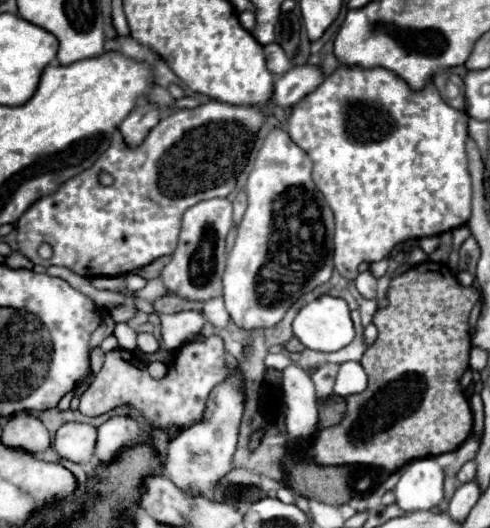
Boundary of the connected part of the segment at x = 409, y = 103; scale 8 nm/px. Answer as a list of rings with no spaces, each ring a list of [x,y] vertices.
[[[341,65],[337,67],[313,93],[303,97],[297,105],[293,105],[293,111],[287,121],[287,133],[289,137],[309,155],[313,161],[313,181],[317,189],[323,193],[325,201],[329,203],[333,215],[335,215],[335,269],[345,277],[345,279],[355,279],[357,277],[357,267],[363,261],[381,261],[385,259],[391,249],[405,239],[421,239],[421,237],[431,237],[431,235],[441,235],[445,231],[451,231],[455,227],[461,227],[469,221],[471,215],[471,179],[467,171],[467,153],[465,153],[465,139],[467,139],[467,115],[453,109],[447,105],[439,91],[435,93],[433,81],[429,81],[421,91],[413,91],[399,75],[385,67],[373,67],[373,69],[363,69],[363,67],[349,67]]]

